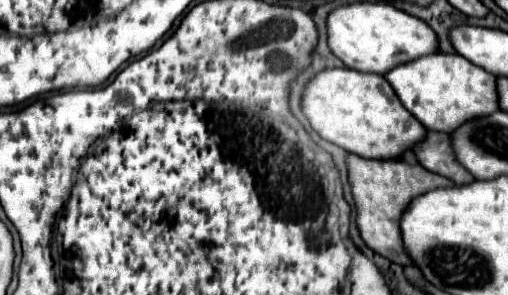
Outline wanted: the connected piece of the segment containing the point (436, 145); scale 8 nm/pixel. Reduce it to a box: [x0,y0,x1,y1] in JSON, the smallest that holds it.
[414,132,474,184]

